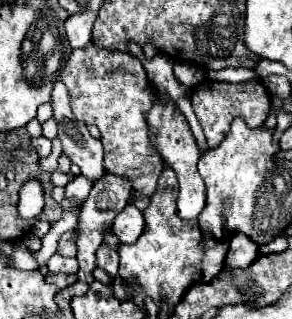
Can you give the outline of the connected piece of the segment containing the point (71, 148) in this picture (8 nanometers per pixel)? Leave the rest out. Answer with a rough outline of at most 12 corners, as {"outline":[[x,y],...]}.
{"outline":[[58,79],[50,99],[62,153],[96,181],[102,143],[70,111]]}

